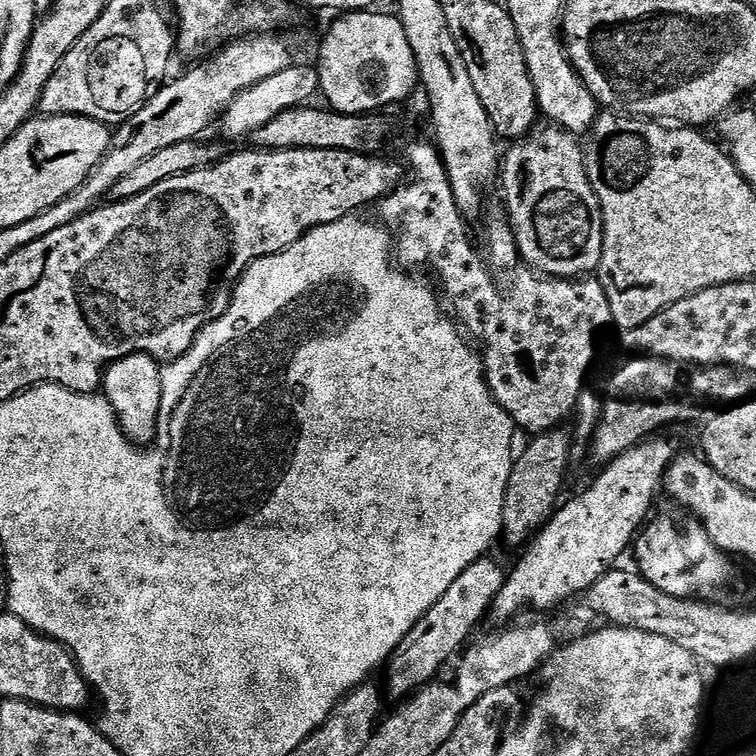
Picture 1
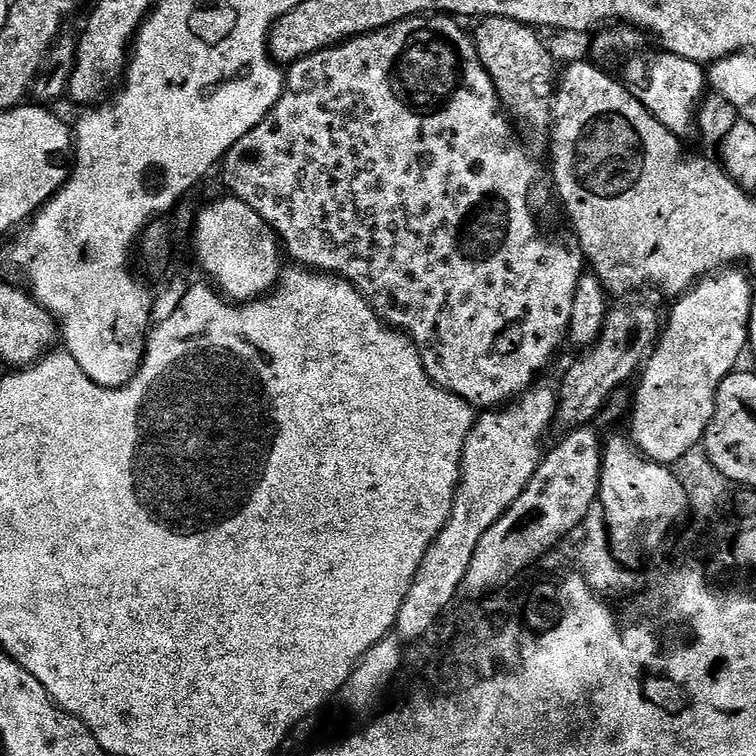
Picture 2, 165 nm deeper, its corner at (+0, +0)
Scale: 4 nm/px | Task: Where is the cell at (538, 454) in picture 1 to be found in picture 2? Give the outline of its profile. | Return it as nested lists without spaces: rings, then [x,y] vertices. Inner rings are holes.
[[[624,304],[621,308],[613,307],[609,311],[602,334],[595,344],[587,349],[564,372],[564,377],[558,383],[558,399],[556,401],[555,423],[564,427],[564,430],[586,428],[593,423],[596,415],[605,411],[606,405],[611,401],[614,393],[628,379],[635,377],[643,369],[650,353],[655,349],[656,342],[662,331],[662,316],[659,316],[648,304]]]

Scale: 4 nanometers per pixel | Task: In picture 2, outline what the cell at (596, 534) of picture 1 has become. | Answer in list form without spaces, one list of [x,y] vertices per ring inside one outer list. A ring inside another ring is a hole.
[[[732,266],[705,276],[673,303],[677,304],[673,306],[672,313],[666,316],[666,327],[661,331],[656,347],[639,375],[640,386],[630,408],[630,439],[643,455],[656,464],[679,465],[686,452],[703,441],[710,418],[714,418],[718,386],[739,365],[736,363],[740,355],[748,348],[750,314],[754,310],[752,284],[748,281],[749,273],[739,272],[738,269]]]

